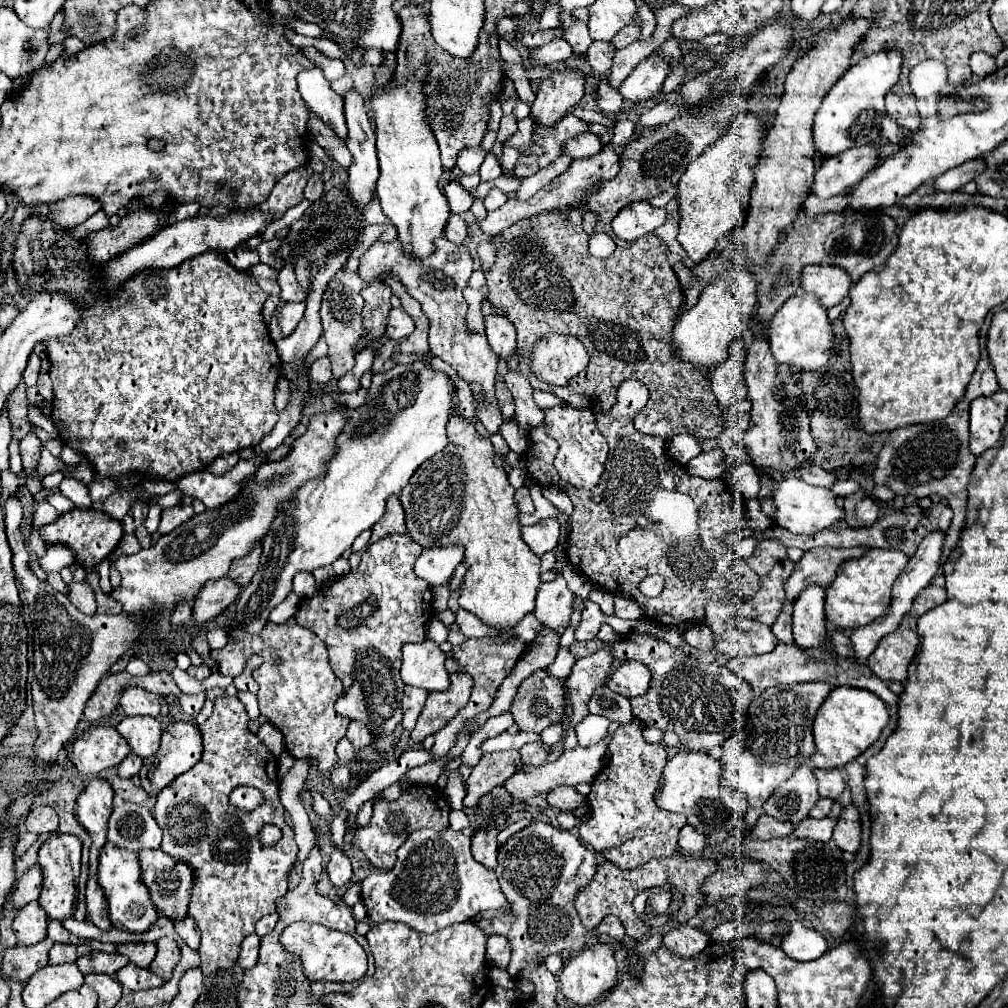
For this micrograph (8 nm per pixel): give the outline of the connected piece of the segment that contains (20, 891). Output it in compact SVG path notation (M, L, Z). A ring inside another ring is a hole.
M36 864L34 868L30 868L18 882L16 888L12 892L12 902L14 902L14 910L20 910L22 906L26 906L32 900L38 900L40 896L40 888L42 888L42 870Z

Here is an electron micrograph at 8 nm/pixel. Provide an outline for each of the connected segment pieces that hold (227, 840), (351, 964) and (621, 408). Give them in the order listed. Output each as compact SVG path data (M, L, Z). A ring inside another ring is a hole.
M216 698L212 716L200 726L202 732L202 744L204 752L202 758L194 768L190 768L186 774L180 774L166 790L162 790L156 798L154 806L154 818L158 826L164 832L162 850L170 856L180 858L192 868L194 874L194 888L190 898L190 916L196 920L202 942L200 942L200 958L202 958L202 972L210 974L226 966L234 966L240 942L254 932L254 924L266 916L276 912L276 900L288 892L288 878L286 872L296 860L298 846L294 842L292 828L284 820L284 806L278 798L278 764L276 758L264 748L260 738L248 730L248 714L238 698ZM236 786L254 786L264 792L266 802L252 810L250 814L244 810L238 810L230 806L228 794ZM262 824L276 824L282 830L282 840L276 846L264 848L258 842L254 842L254 834L258 834L258 828Z
M296 922L290 924L280 934L282 948L292 954L306 976L308 982L354 982L360 980L366 974L366 952L364 948L346 932L338 932L332 928L326 928L322 924L306 924Z
M626 380L626 382L622 382L622 386L618 388L618 402L612 406L612 410L610 410L608 414L598 414L598 416L596 416L596 426L598 426L600 434L606 438L606 442L608 442L608 446L610 446L610 454L608 454L608 462L606 462L606 470L604 470L602 482L600 482L594 490L578 490L578 488L570 486L568 482L564 482L564 480L558 476L558 472L556 472L556 468L554 468L554 464L552 464L552 462L554 462L554 456L556 456L556 450L558 450L556 440L552 440L550 436L546 436L544 430L540 430L540 428L536 428L536 430L530 432L530 450L528 450L528 454L526 454L526 460L528 460L528 472L530 472L530 476L532 476L538 484L550 482L550 484L560 486L560 488L570 496L570 500L574 502L574 512L572 512L572 516L570 516L570 546L568 546L568 562L572 562L580 572L584 572L594 584L602 586L604 590L608 590L608 592L612 592L612 594L622 594L622 596L630 596L630 598L634 598L634 600L642 606L644 614L646 614L648 618L652 618L652 620L660 622L660 624L668 624L668 626L702 624L704 618L706 618L706 604L708 604L708 602L712 602L712 600L720 600L722 596L728 596L728 598L738 596L738 598L746 600L746 598L752 598L752 596L756 594L756 590L758 590L758 576L748 568L748 564L736 564L734 556L728 554L728 552L726 552L728 548L724 548L724 544L722 544L722 534L724 534L724 532L728 532L728 530L740 530L742 524L746 522L744 516L742 516L744 498L742 498L738 492L732 492L722 480L702 480L702 478L690 476L688 470L686 470L682 464L674 462L674 460L668 456L668 452L666 452L666 438L660 438L660 436L648 436L648 434L638 432L638 430L634 428L634 424L632 424L632 416L634 416L638 410L642 410L642 408L646 406L646 402L648 402L648 390L646 390L646 386L644 386L642 382L638 382L638 380ZM592 496L600 496L602 502L594 504L594 502L592 502ZM648 574L662 574L662 576L666 578L666 588L664 588L664 592L662 592L658 598L646 598L646 596L642 596L640 590L638 590L638 584L640 584Z

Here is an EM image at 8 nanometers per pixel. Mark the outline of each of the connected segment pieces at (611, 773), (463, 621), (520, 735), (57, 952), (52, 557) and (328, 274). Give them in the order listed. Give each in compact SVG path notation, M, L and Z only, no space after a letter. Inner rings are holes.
M630 722L614 732L610 742L610 760L592 782L588 800L588 820L578 828L582 840L600 852L618 868L630 870L650 858L672 856L678 846L678 832L686 824L682 814L672 814L656 806L654 792L666 766L666 750L662 744L648 744L642 738L644 722Z
M458 610L456 614L456 622L460 626L460 632L466 636L466 638L484 638L484 636L494 636L496 632L486 626L476 614L470 614L466 610Z
M502 732L494 738L488 738L482 742L480 750L482 754L492 754L492 752L498 752L498 750L520 750L524 744L530 744L530 742L536 742L538 746L542 746L546 750L546 744L540 740L538 734L534 732L516 732L516 734L510 734L510 732Z
M54 944L50 950L50 960L48 964L64 964L64 962L76 962L80 956L78 946L66 946L66 944Z
M50 544L48 550L46 550L46 556L40 558L40 566L46 570L46 572L58 572L62 570L64 566L70 566L72 562L76 560L76 554L72 548L68 548L66 544Z
M350 252L332 254L326 262L326 268L312 278L312 292L306 300L304 318L300 320L300 324L296 326L296 330L288 338L282 338L282 340L276 342L276 348L278 348L278 354L280 354L282 362L300 364L302 356L306 356L314 348L318 338L322 336L322 324L320 324L320 314L318 314L320 300L322 300L324 288L334 278L336 270L348 260L348 256L350 256Z

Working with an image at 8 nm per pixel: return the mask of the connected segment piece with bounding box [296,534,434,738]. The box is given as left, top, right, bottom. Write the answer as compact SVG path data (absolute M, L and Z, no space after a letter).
M390 534L370 544L362 552L362 560L356 572L340 576L330 586L320 586L320 590L312 598L302 600L296 612L296 622L300 622L300 626L304 628L310 628L326 644L330 666L344 684L344 694L334 704L336 712L348 720L362 722L370 730L370 734L374 734L374 738L384 738L392 734L394 728L400 724L400 702L404 690L404 682L400 678L400 650L406 642L422 642L426 638L426 624L434 618L432 590L424 580L416 578L414 574L414 562L420 554L422 548L408 534Z

